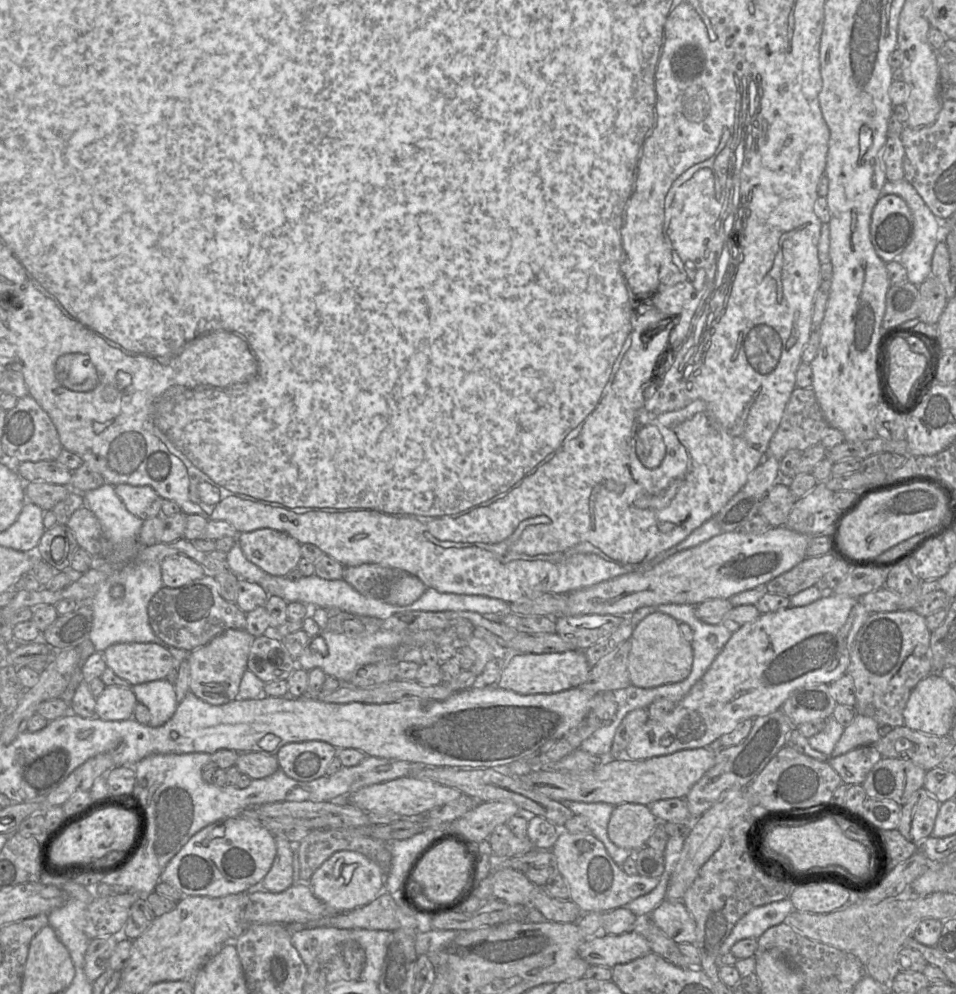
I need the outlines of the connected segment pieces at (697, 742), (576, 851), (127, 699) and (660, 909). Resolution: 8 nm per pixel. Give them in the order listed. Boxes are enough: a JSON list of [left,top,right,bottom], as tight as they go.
[[625,594,870,760],[551,830,659,913],[96,686,138,721],[650,900,696,944]]

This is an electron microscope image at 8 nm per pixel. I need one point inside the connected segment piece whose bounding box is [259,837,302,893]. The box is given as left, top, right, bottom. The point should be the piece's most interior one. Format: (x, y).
(284, 871)

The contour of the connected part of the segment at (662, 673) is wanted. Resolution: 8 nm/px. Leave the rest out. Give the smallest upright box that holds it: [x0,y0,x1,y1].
[628,614,693,688]

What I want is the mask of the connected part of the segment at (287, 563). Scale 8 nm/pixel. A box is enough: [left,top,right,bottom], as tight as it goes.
[236,528,301,576]

